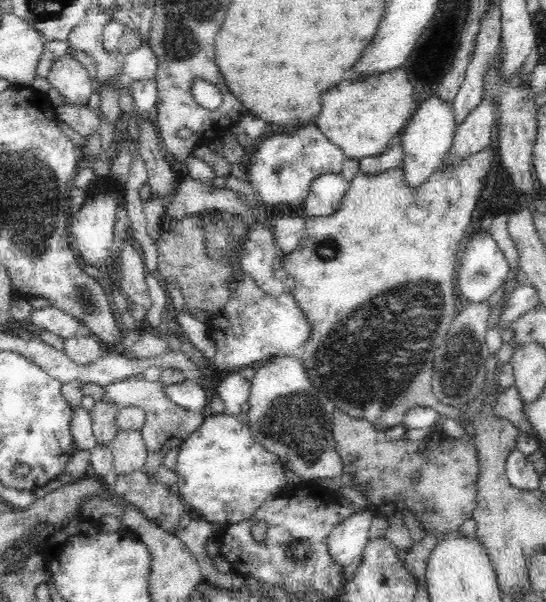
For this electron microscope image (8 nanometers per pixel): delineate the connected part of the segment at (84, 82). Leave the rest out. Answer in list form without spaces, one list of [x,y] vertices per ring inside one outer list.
[[[64,54],[57,61],[53,63],[49,74],[47,76],[52,88],[56,88],[66,100],[68,106],[80,106],[83,108],[87,106],[92,92],[97,89],[96,83],[89,77],[88,71],[71,55]]]

